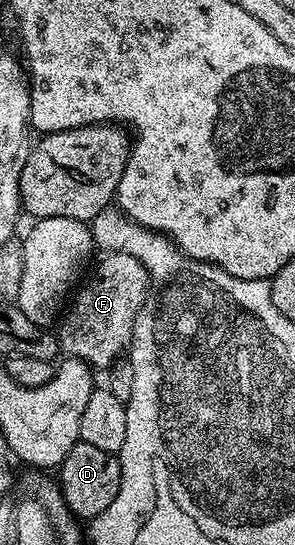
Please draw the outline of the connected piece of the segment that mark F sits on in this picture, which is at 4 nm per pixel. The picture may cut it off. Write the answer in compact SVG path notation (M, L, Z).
M106 252L104 256L93 278L76 290L72 298L73 306L71 301L60 318L61 329L56 330L61 353L78 357L97 371L108 370L115 362L122 360L133 340L135 319L151 297L151 278L139 258L111 252Z

